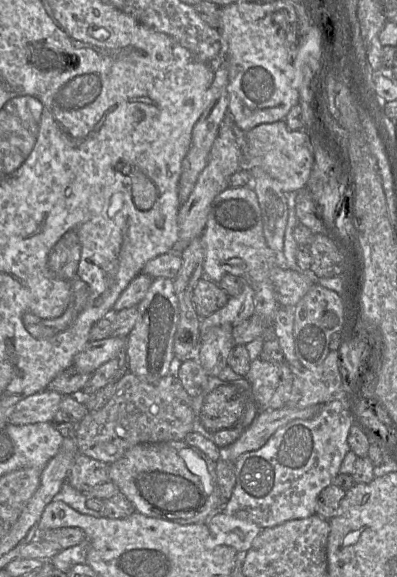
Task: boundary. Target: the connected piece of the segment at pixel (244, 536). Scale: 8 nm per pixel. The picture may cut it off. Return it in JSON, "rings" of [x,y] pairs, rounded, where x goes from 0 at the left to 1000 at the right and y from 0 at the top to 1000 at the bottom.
{"rings":[[[544,886],[519,905],[529,927],[519,948],[534,951],[552,945],[587,948],[599,958],[625,955],[660,915],[647,908]]]}

